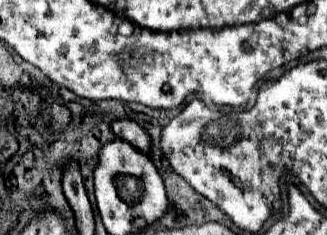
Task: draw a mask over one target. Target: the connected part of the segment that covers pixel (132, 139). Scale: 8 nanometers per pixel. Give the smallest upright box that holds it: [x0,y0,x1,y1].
[111,118,149,154]

